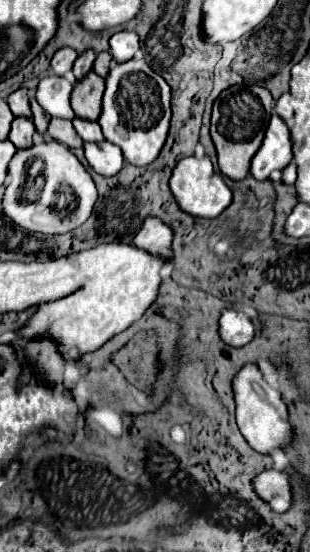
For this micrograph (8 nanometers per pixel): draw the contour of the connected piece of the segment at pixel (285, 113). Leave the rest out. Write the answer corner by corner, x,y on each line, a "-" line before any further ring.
287,92
287,94
283,94
279,100
277,100
277,104
275,104
275,108
277,108
277,114
289,124
289,126
293,126
293,106
291,106
291,94

